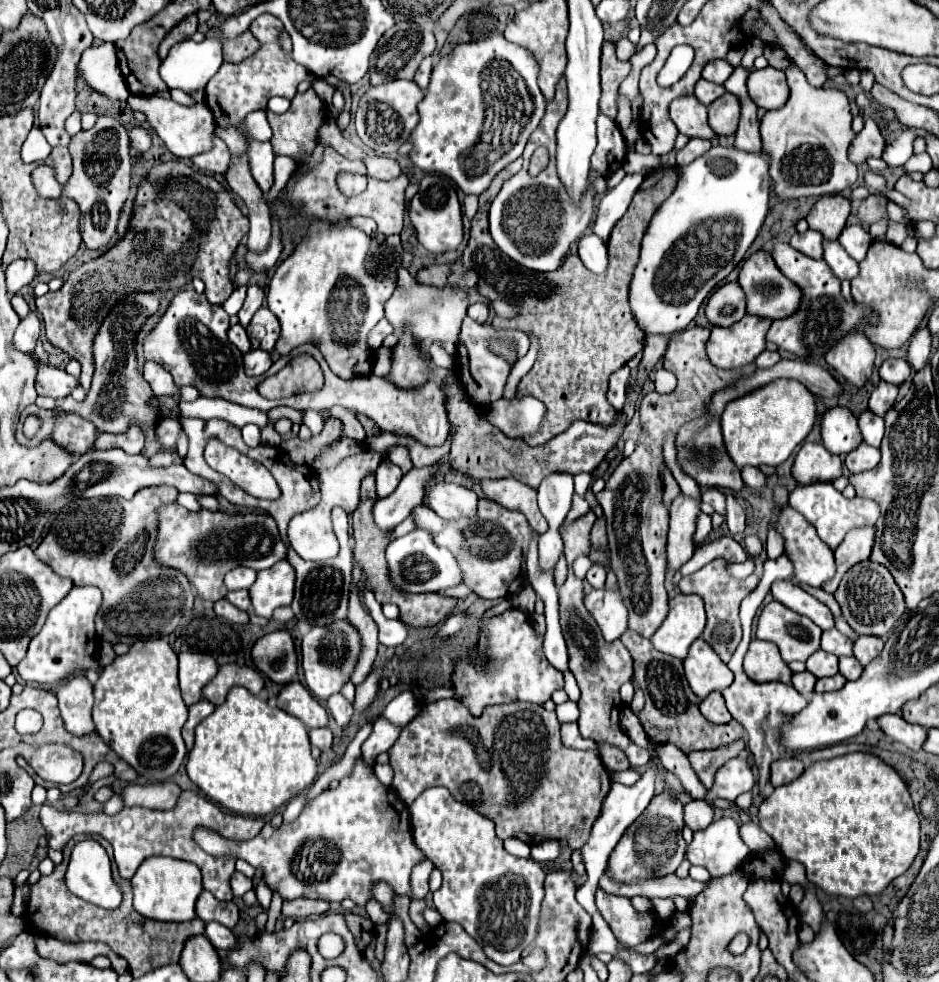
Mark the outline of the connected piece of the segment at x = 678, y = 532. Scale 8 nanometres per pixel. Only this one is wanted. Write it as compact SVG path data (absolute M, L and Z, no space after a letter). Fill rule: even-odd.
M680 494L670 506L670 530L666 544L666 570L680 570L684 562L694 554L692 534L696 530L694 522L700 512L700 498L688 498Z

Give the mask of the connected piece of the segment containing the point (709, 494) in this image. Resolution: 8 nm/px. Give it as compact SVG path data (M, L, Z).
M708 488L706 492L702 492L702 502L708 502L714 506L714 510L718 514L726 514L726 502L724 502L724 494L718 488Z

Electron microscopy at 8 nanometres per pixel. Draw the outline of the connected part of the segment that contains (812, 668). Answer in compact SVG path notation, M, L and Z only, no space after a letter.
M824 650L814 652L808 660L806 660L806 668L808 672L812 672L816 678L824 678L824 676L834 676L838 674L838 658L834 654L828 654Z

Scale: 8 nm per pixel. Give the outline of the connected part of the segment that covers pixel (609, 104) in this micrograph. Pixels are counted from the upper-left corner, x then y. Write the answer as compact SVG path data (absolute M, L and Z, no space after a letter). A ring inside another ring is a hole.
M614 42L602 44L602 66L600 66L600 80L602 80L602 98L600 98L600 112L608 118L616 118L616 98L618 86L630 72L630 62L622 62L616 58Z

